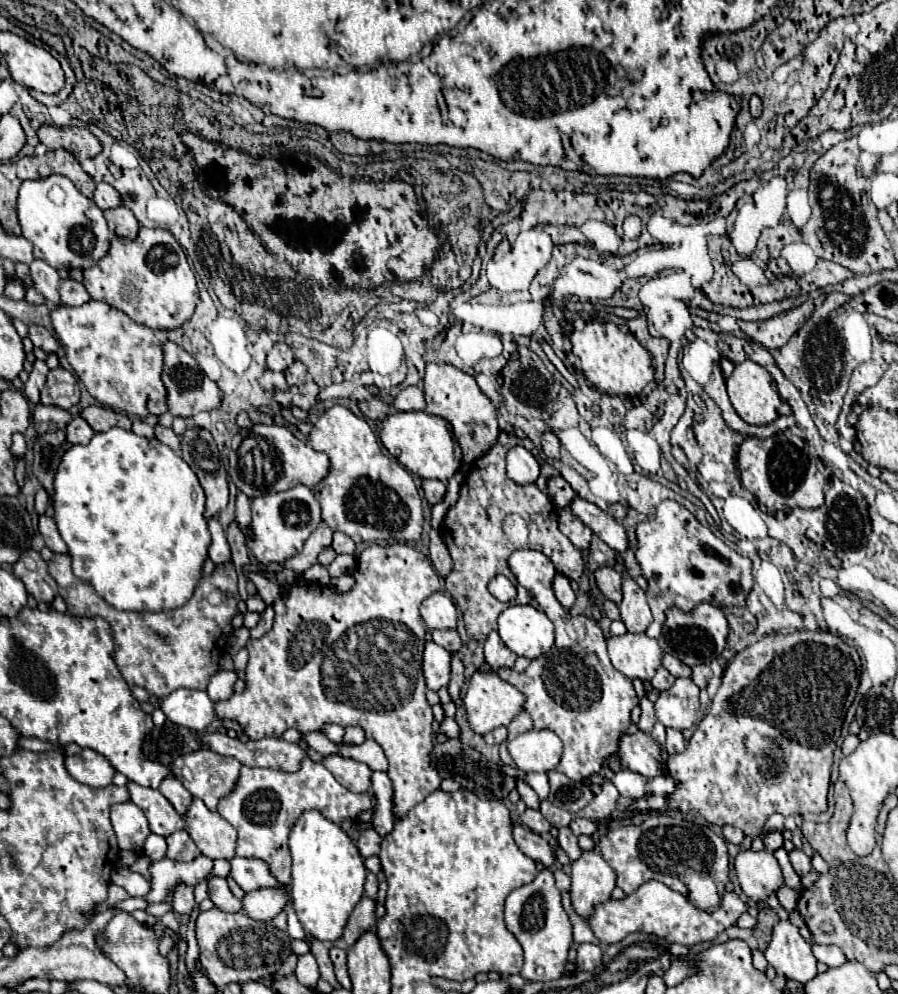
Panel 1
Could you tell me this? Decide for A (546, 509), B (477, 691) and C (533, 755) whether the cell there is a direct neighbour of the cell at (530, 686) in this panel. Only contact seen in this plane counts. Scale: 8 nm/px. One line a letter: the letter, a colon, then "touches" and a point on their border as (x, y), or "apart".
A: touches (515, 576)
B: touches (507, 683)
C: touches (558, 738)

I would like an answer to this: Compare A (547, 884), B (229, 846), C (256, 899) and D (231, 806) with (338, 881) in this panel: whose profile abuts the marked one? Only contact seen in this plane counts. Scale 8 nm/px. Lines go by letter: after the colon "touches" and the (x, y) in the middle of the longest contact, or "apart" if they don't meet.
A: apart
B: apart
C: touches (289, 895)
D: touches (290, 831)

